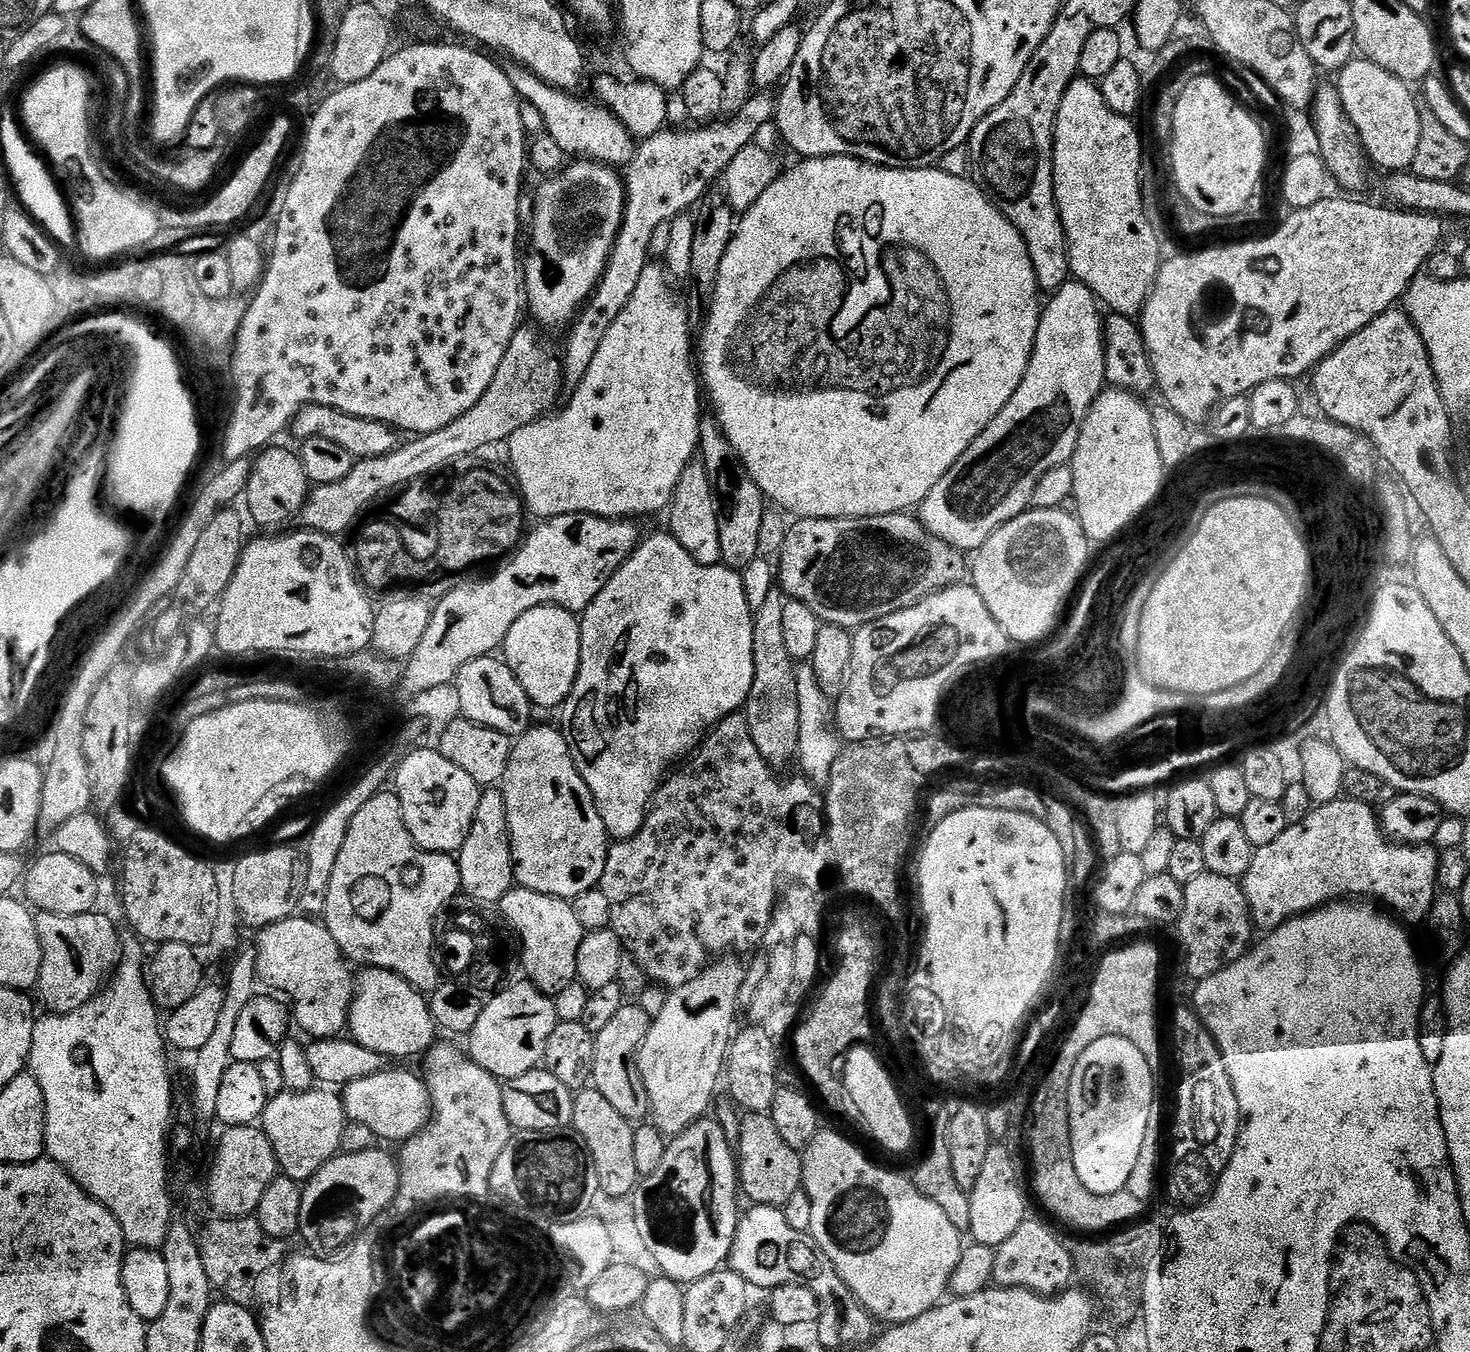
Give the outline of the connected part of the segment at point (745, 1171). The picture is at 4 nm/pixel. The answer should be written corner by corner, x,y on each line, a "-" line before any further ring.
748,1114
742,1119
742,1138
738,1153
738,1184
753,1205
765,1204
771,1208
783,1208
795,1192
801,1191
804,1182
804,1162
801,1153
786,1146
778,1126
771,1115

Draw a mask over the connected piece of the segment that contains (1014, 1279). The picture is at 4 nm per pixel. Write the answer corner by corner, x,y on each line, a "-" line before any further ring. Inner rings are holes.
1026,1218
1006,1242
996,1249
993,1281
1002,1288
1028,1288
1042,1296
1057,1295
1069,1287
1074,1280
1074,1265
1069,1245
1060,1241
1060,1236
1048,1224

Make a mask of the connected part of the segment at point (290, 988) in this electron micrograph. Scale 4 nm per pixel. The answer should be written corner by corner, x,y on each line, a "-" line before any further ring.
293,914
287,920
279,920
273,924
265,924
254,941
256,949
256,974
261,985
264,984
273,993
285,992
292,999
290,1012
300,1023
304,1032
309,1032
309,1037
318,1040
330,1040
341,1035
340,1031
348,1028
348,1011
354,999
354,972
344,951
334,942
334,934
319,919
309,918
307,915

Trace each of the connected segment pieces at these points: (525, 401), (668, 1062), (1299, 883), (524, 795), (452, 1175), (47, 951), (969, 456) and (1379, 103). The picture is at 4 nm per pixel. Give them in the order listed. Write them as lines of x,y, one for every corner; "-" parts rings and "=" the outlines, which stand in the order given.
522,326
516,332
503,355
490,389
479,399
478,406
466,410
466,414
450,422
450,426
442,426
442,430
434,430
425,436
417,435
409,439
412,440
409,444
408,441
403,443
382,458
355,461
353,470
341,481
315,485
299,514
299,523
304,523
301,525
309,532
343,537
343,532
364,511
367,513
389,494
425,478
435,477
432,476
435,472
440,472
488,446
498,443
501,445
515,431
551,413
559,396
564,392
563,361
548,350
538,332
540,330
532,328
=
720,958
708,965
698,978
686,982
686,986
673,988
667,993
668,1001
660,1008
660,1013
652,1016
646,1038
636,1056
642,1082
646,1086
651,1123
656,1129
671,1138
682,1134
694,1121
705,1119
704,1112
713,1107
717,1095
716,1083
721,1083
726,1072
728,1045
731,1044
736,1024
736,1008
741,1007
740,991
746,971
745,965
736,958
=
1342,796
1319,803
1302,820
1291,823
1281,837
1255,849
1250,870
1242,878
1242,887
1251,906
1253,923
1259,929
1280,928
1285,921
1295,916
1347,898
1367,898
1369,901
1379,902
1404,922
1423,921
1429,915
1438,895
1440,852
1432,849
1432,846
1393,842
1384,835
1384,829
1371,803
1363,799
1345,798
=
533,726
513,743
510,762
502,781
502,791
506,798
508,833
512,839
515,883
519,887
571,902
578,894
586,894
586,890
599,885
606,870
610,837
582,774
578,774
570,746
559,727
=
437,1042
428,1049
426,1055
423,1057
424,1072
422,1071
422,1079
428,1086
428,1096
432,1100
432,1119
421,1132
414,1134
414,1138
403,1141
401,1152
398,1152
398,1163
400,1165
400,1189
394,1198
394,1202
388,1207
387,1215
393,1216
396,1220
404,1220
424,1208
427,1201
431,1201
434,1196
443,1195
446,1192
461,1192
461,1193
479,1193
483,1197
487,1197
490,1192
490,1174
494,1170
494,1162
498,1162
498,1154
502,1154
502,1150
506,1150
506,1146
511,1142
514,1129
512,1123
506,1118
506,1109
502,1107
502,1090
503,1083
497,1080
496,1077
491,1076
486,1070
482,1070
482,1066
478,1066
468,1055
463,1047
455,1048
452,1044
443,1044
=
96,911
86,914
35,913
42,942
42,970
38,993
49,1013
65,1016
99,994
120,964
122,932
114,921
=
1072,278
1051,293
1052,300
1043,305
1040,314
1040,325
1038,326
1038,334
1034,342
1034,350
1030,358
1030,366
1026,370
1026,374
1022,378
1022,382
1018,386
1018,390
1014,394
1014,398
1010,398
1010,402
999,412
994,418
994,422
976,439
976,441
968,447
966,454
962,454
960,461
955,464
938,482
938,486
934,486
934,490
930,490
930,494
918,506
918,519
924,528
930,534
937,536
942,542
949,544
951,548
959,548
961,550
979,550
988,539
1001,528
1006,522
1010,522
1014,518
1018,518
1022,513
1029,511
1032,495
1038,486
1038,482
1047,472
1055,468
1067,465
1072,459
1072,455
1076,452
1076,443
1080,441
1080,429
1084,426
1084,420
1088,413
1092,411
1092,405
1096,403
1100,393
1105,391
1106,377
1108,375
1108,367
1106,366
1106,353
1104,351
1104,321
1105,317
1100,316
1102,313
1102,305
1097,300
1095,294
1080,283
1079,280
=
1371,58
1352,59
1340,69
1335,80
1334,87
1342,98
1344,112
1356,127
1367,159
1371,163
1373,160
1385,173
1411,169
1420,137
1420,104
1412,97
1408,89
1411,87

